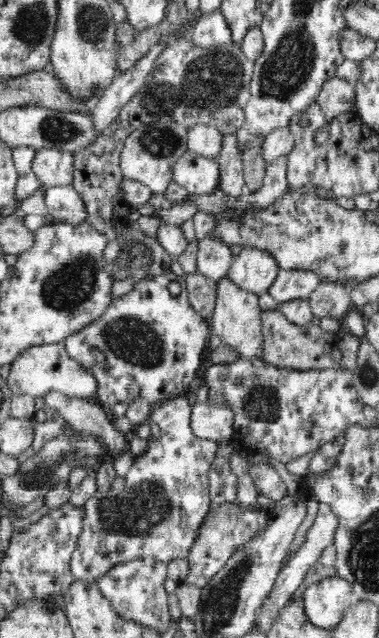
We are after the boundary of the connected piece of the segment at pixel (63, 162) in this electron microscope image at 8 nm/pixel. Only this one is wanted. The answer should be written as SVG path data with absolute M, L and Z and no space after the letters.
M39 149L32 162L32 169L45 188L72 187L74 180L72 152L57 149Z

